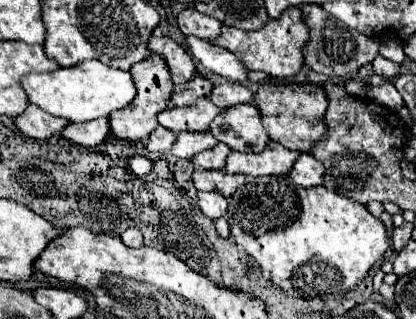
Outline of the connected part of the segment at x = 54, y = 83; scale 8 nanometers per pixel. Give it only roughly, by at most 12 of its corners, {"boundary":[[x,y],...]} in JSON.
{"boundary":[[85,60],[21,78],[29,102],[69,122],[131,104],[129,72]]}

